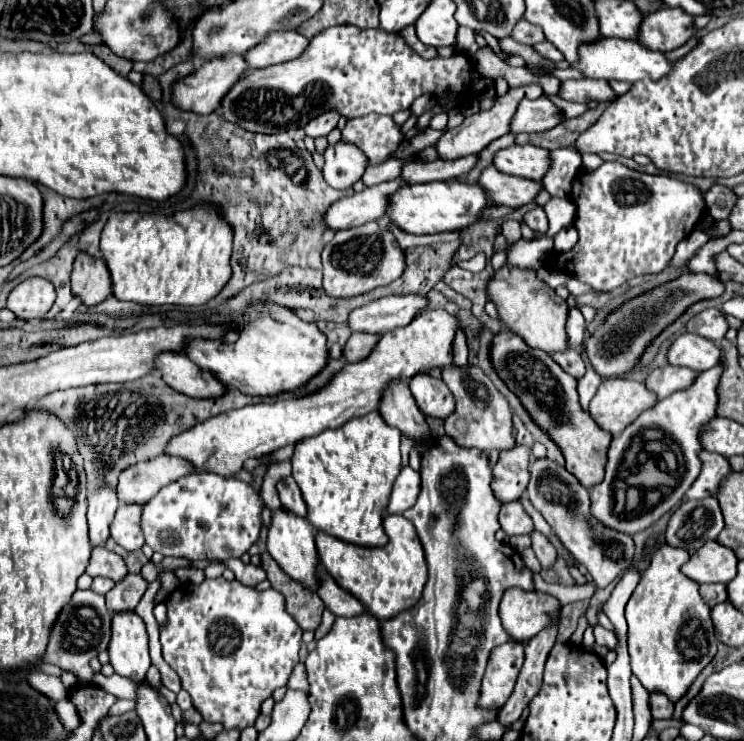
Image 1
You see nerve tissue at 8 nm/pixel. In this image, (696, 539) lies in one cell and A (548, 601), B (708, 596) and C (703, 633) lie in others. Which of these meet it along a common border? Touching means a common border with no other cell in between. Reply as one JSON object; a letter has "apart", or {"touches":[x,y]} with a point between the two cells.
{"A":"apart","B":"apart","C":{"touches":[678,547]}}

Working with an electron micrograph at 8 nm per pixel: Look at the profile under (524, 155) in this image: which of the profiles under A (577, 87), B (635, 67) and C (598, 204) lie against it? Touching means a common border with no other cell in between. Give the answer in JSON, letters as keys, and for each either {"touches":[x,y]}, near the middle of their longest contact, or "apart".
{"A":"apart","B":"apart","C":"apart"}

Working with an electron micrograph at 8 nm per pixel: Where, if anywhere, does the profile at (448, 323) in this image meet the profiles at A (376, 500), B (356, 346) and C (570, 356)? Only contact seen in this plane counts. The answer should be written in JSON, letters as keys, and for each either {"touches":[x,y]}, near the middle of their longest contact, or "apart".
{"A":{"touches":[337,426]},"B":{"touches":[368,355]},"C":"apart"}

